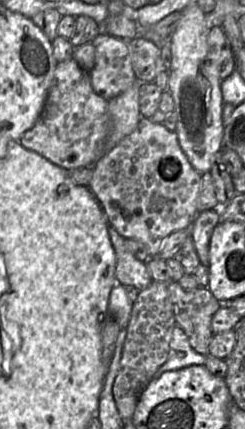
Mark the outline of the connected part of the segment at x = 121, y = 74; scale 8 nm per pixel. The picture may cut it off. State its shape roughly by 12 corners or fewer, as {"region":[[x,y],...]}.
{"region":[[98,33],[89,76],[109,100],[137,82],[128,41]]}

